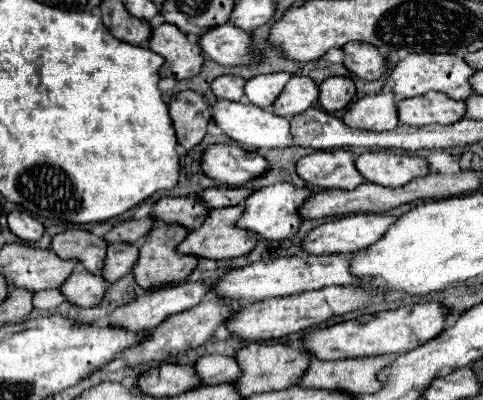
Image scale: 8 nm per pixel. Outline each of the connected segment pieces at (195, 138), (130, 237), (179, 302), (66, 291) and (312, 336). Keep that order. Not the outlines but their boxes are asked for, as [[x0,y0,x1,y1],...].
[[169,90,211,150],[115,218,153,244],[107,282,211,332],[59,268,107,308],[303,302,447,360]]

